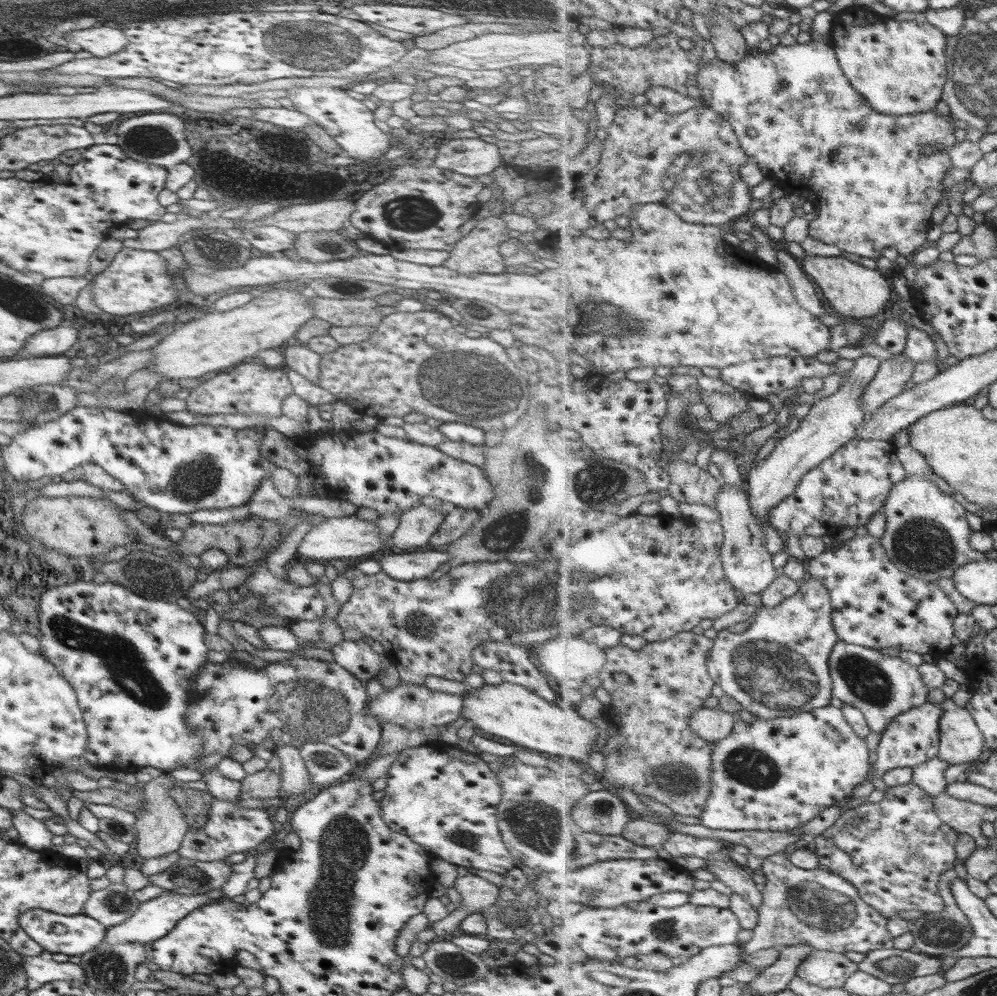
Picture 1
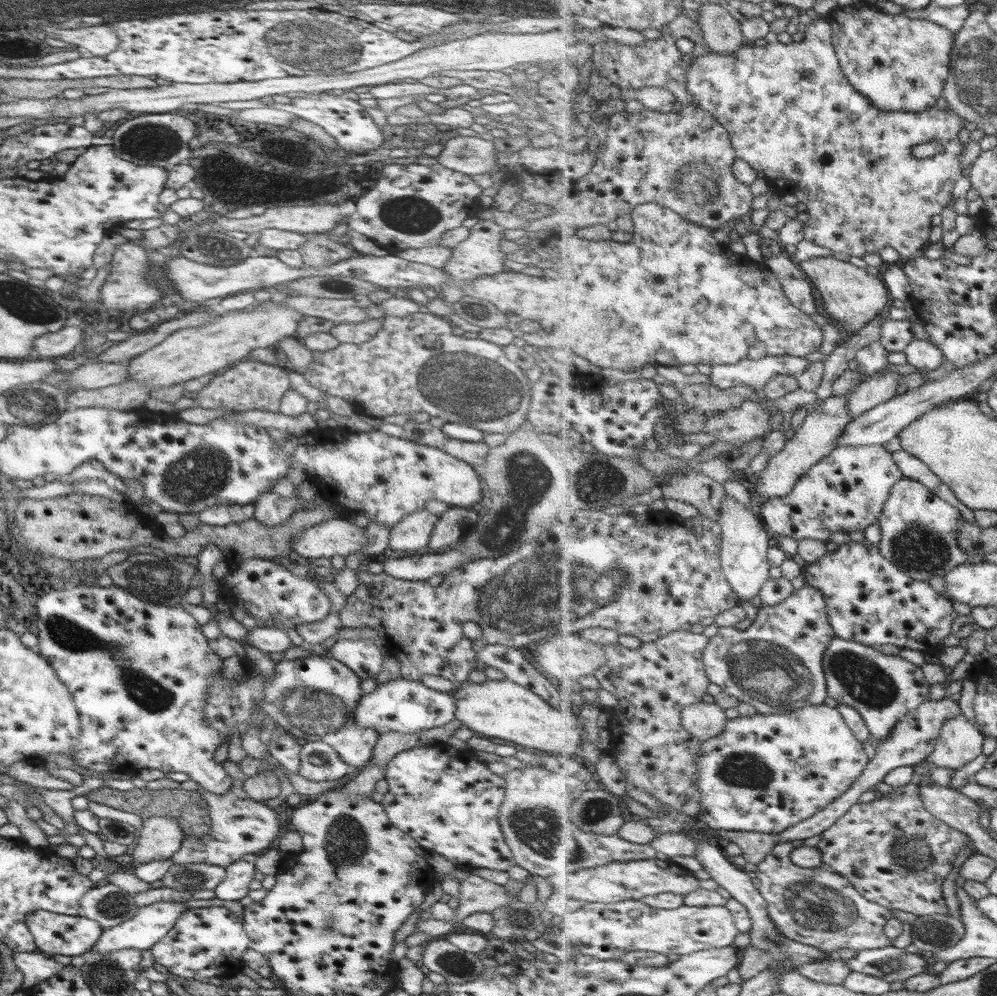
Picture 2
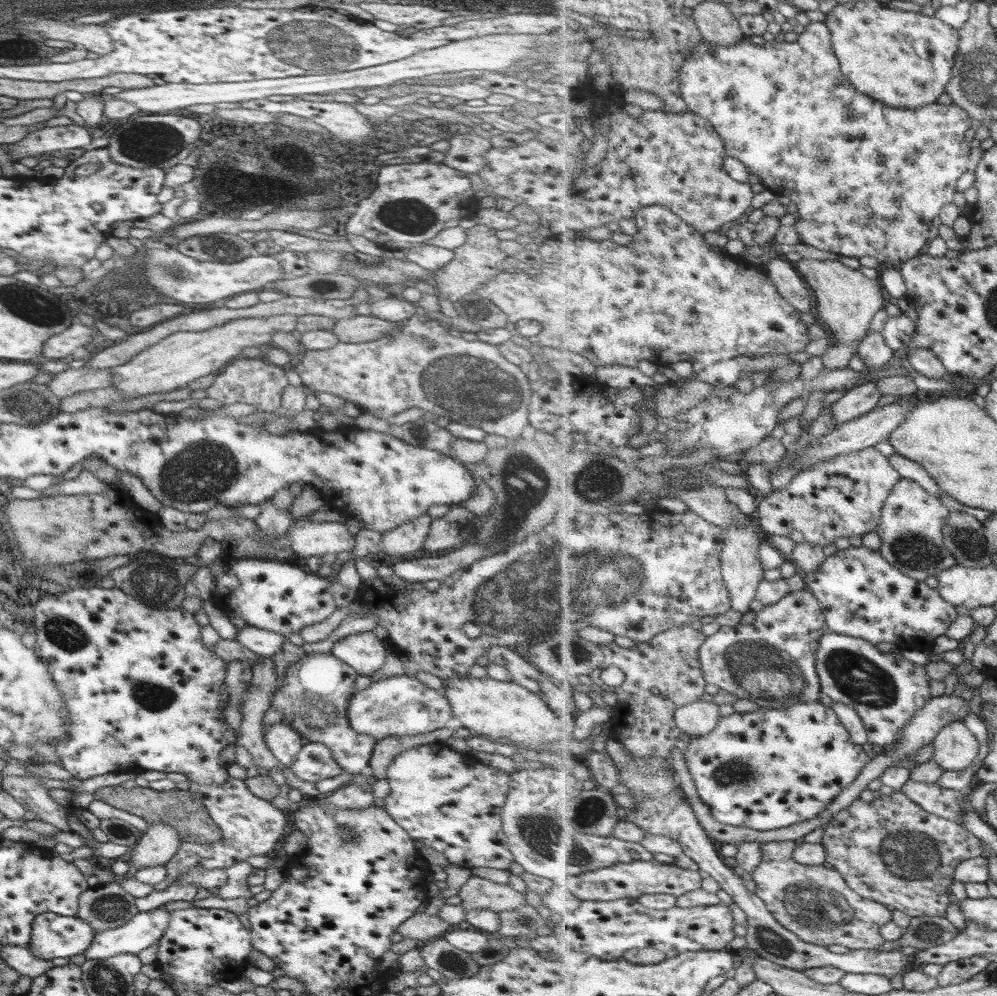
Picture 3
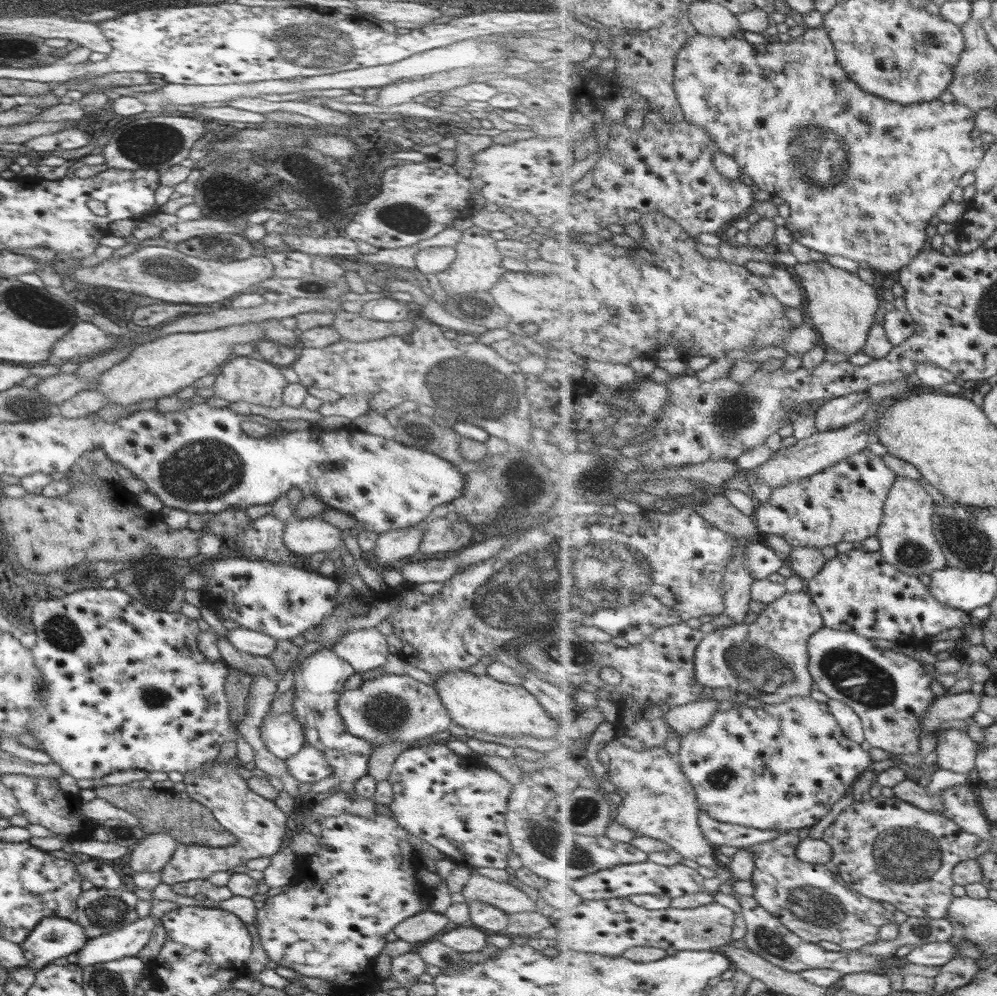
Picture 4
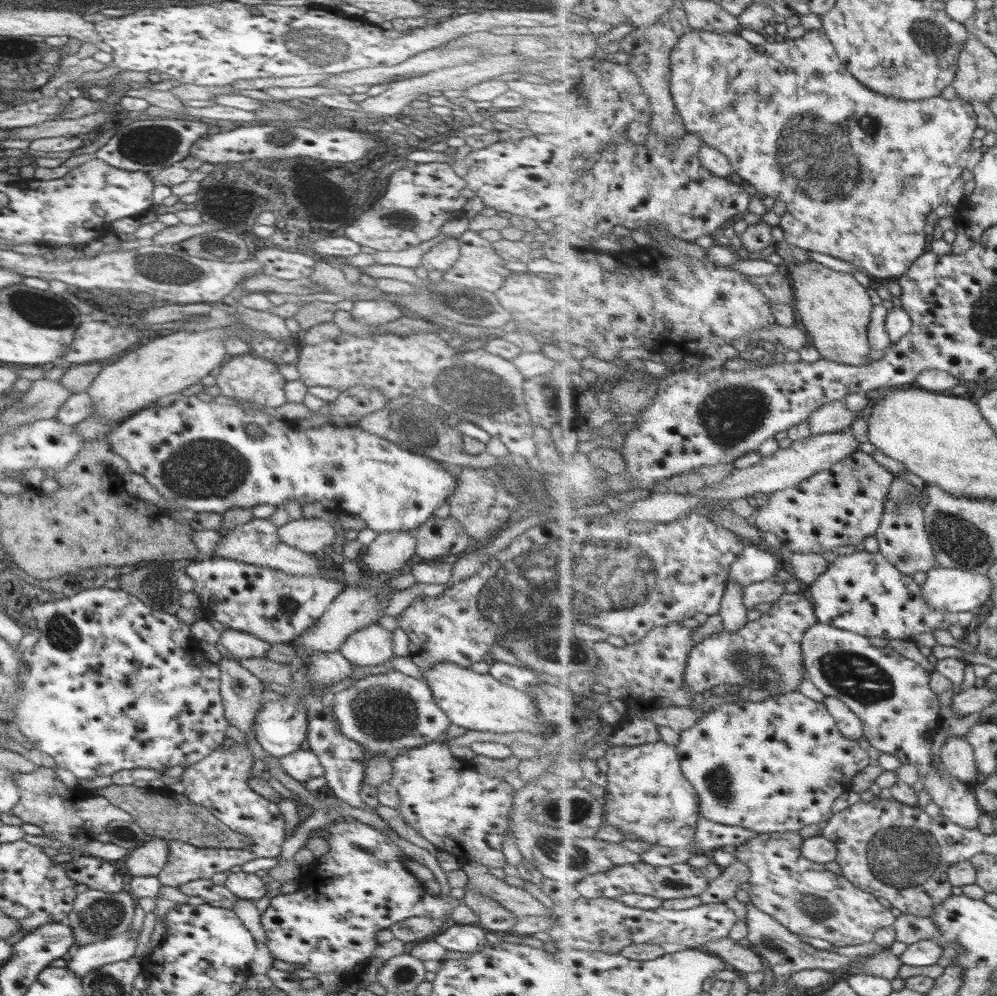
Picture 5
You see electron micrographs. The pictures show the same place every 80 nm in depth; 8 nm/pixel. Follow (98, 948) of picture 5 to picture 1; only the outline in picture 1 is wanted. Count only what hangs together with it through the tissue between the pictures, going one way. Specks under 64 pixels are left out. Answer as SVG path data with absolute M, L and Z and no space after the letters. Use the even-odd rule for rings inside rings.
M161 893L152 899L140 902L137 910L121 924L106 929L103 943L117 944L124 942L140 942L146 945L149 941L159 940L171 931L176 922L187 916L192 910L206 905L209 902L207 895L180 895L177 893Z

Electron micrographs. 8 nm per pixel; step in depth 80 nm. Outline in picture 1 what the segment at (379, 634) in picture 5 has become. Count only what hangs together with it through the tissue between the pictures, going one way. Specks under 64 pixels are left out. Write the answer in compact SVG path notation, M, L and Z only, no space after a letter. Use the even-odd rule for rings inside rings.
M342 641L330 648L334 662L357 680L369 681L380 672L380 656L362 642Z

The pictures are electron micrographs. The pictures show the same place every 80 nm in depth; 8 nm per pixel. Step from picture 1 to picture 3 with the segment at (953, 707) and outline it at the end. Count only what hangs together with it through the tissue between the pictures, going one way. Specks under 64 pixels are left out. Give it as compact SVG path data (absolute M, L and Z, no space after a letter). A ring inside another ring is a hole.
M962 721L949 723L935 737L932 759L941 769L968 769L977 760L979 740Z

